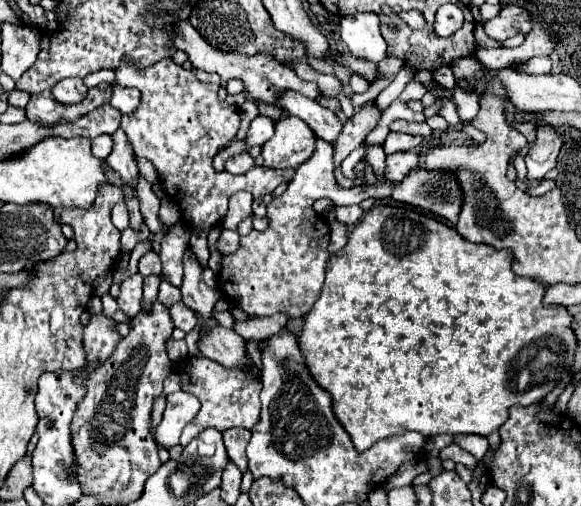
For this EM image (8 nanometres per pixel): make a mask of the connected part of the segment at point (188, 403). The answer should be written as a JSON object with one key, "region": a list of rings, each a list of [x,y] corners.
{"region":[[[185,390],[167,396],[167,408],[163,412],[163,420],[155,430],[155,442],[163,446],[179,444],[181,430],[189,424],[199,412],[199,398],[187,394]]]}

